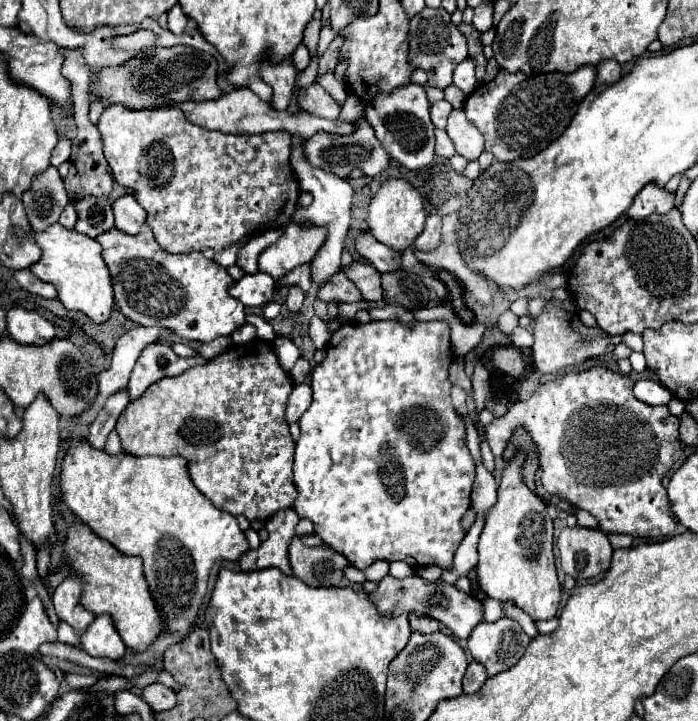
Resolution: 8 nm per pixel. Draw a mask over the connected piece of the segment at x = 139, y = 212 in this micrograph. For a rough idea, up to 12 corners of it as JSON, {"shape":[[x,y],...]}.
{"shape":[[133,195],[113,201],[115,227],[135,235],[145,223],[145,209]]}

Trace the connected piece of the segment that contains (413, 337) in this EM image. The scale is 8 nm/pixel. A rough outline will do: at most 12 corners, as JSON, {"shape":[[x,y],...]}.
{"shape":[[343,323],[295,511],[357,569],[447,569],[475,463],[451,325]]}

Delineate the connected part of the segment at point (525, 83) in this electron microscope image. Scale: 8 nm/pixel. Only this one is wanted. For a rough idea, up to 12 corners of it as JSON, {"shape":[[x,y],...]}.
{"shape":[[595,67],[499,69],[467,97],[485,151],[533,157],[567,129]]}

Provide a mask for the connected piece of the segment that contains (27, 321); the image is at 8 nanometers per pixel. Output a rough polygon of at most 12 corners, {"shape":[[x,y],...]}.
{"shape":[[7,311],[7,333],[17,343],[47,343],[57,335],[43,315]]}

